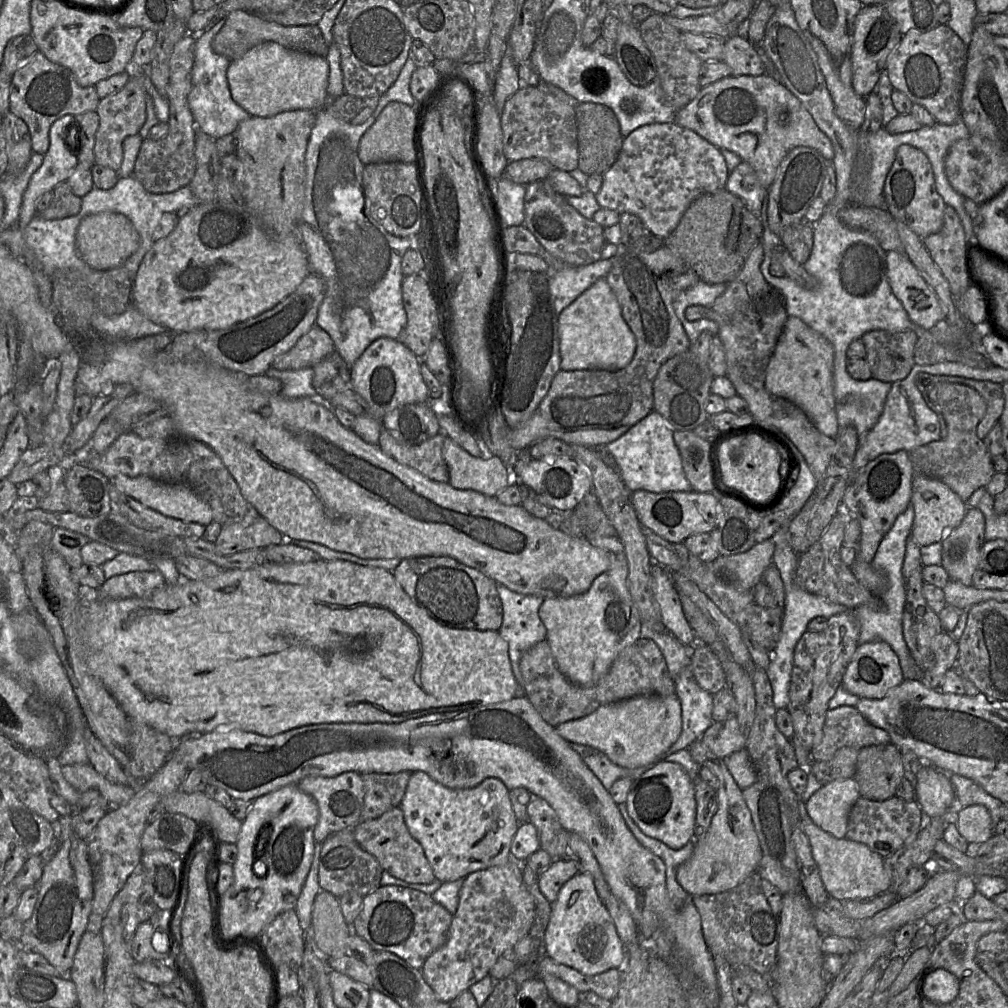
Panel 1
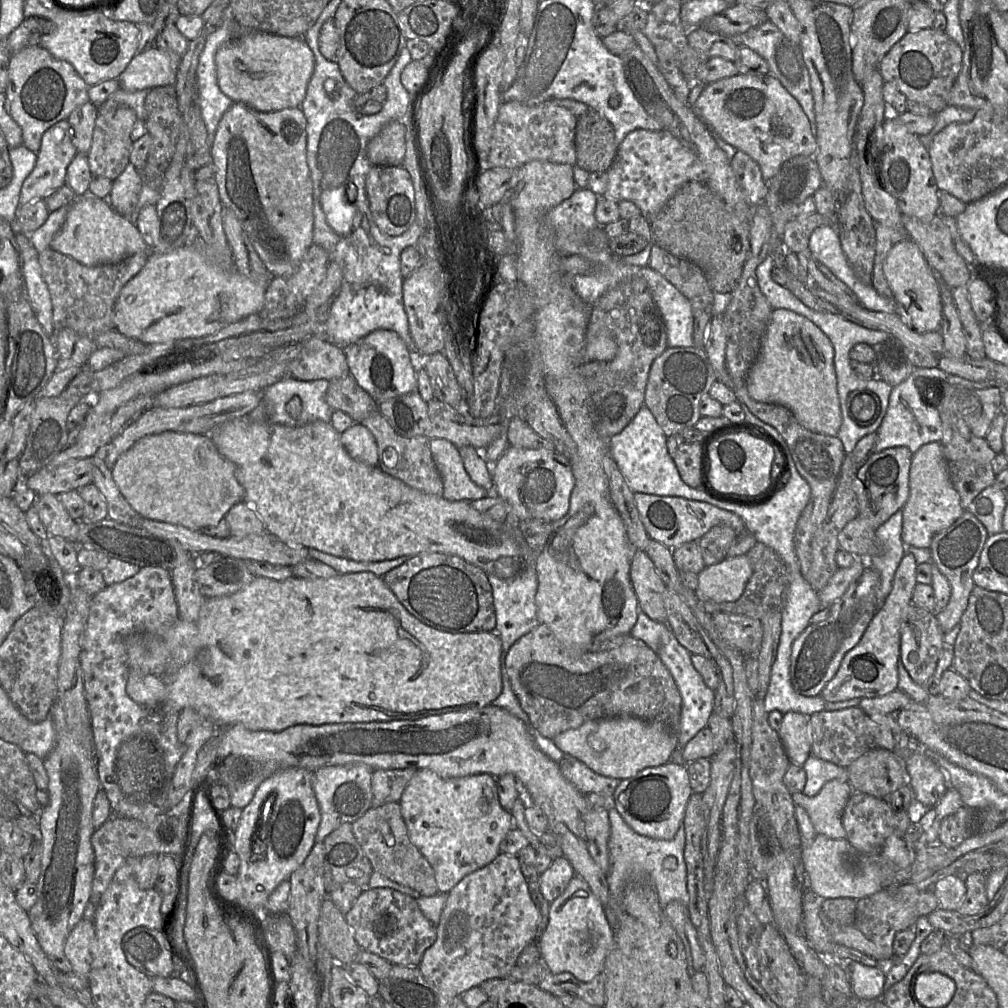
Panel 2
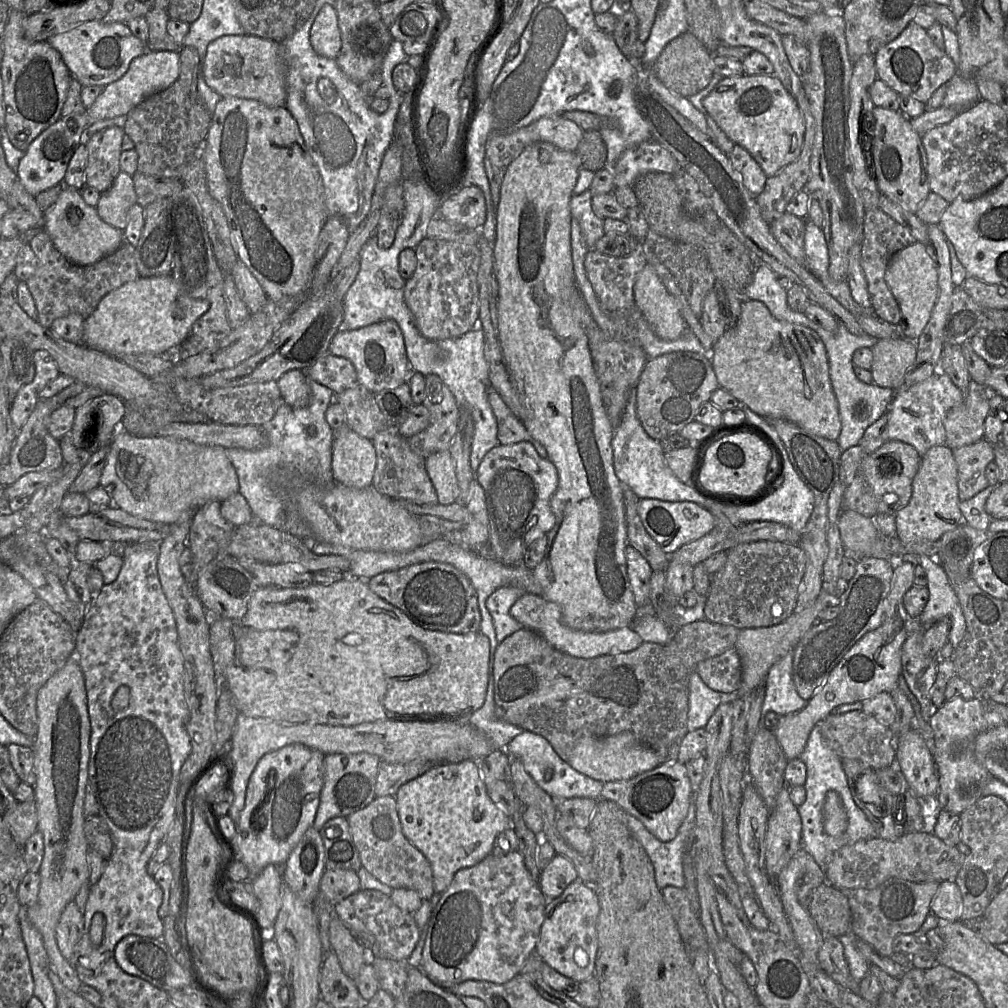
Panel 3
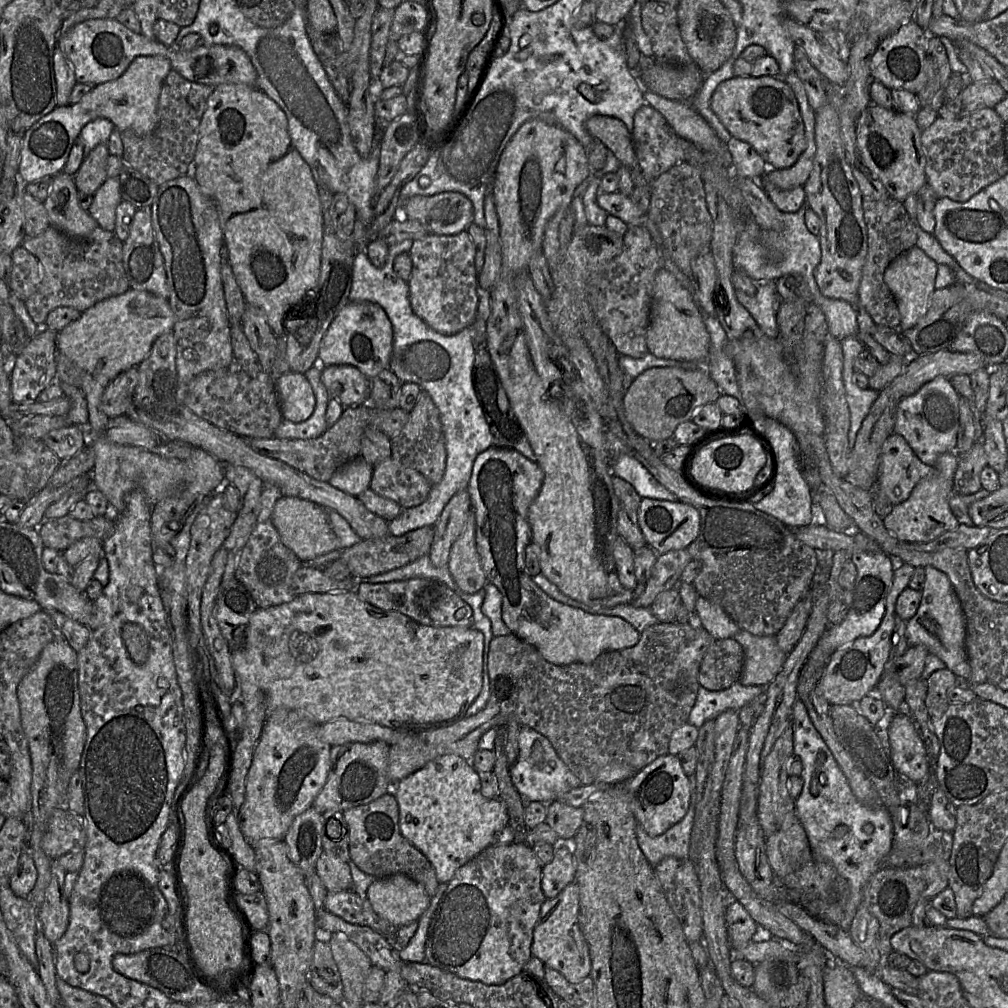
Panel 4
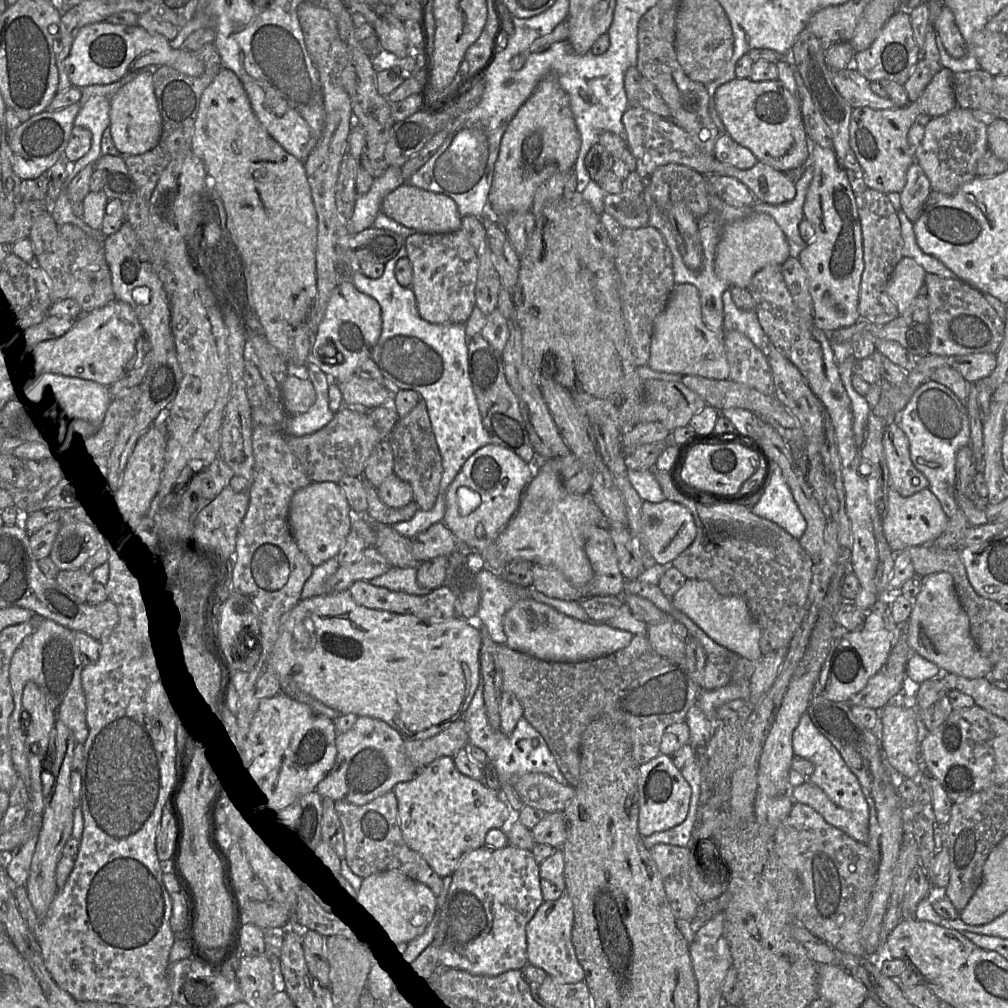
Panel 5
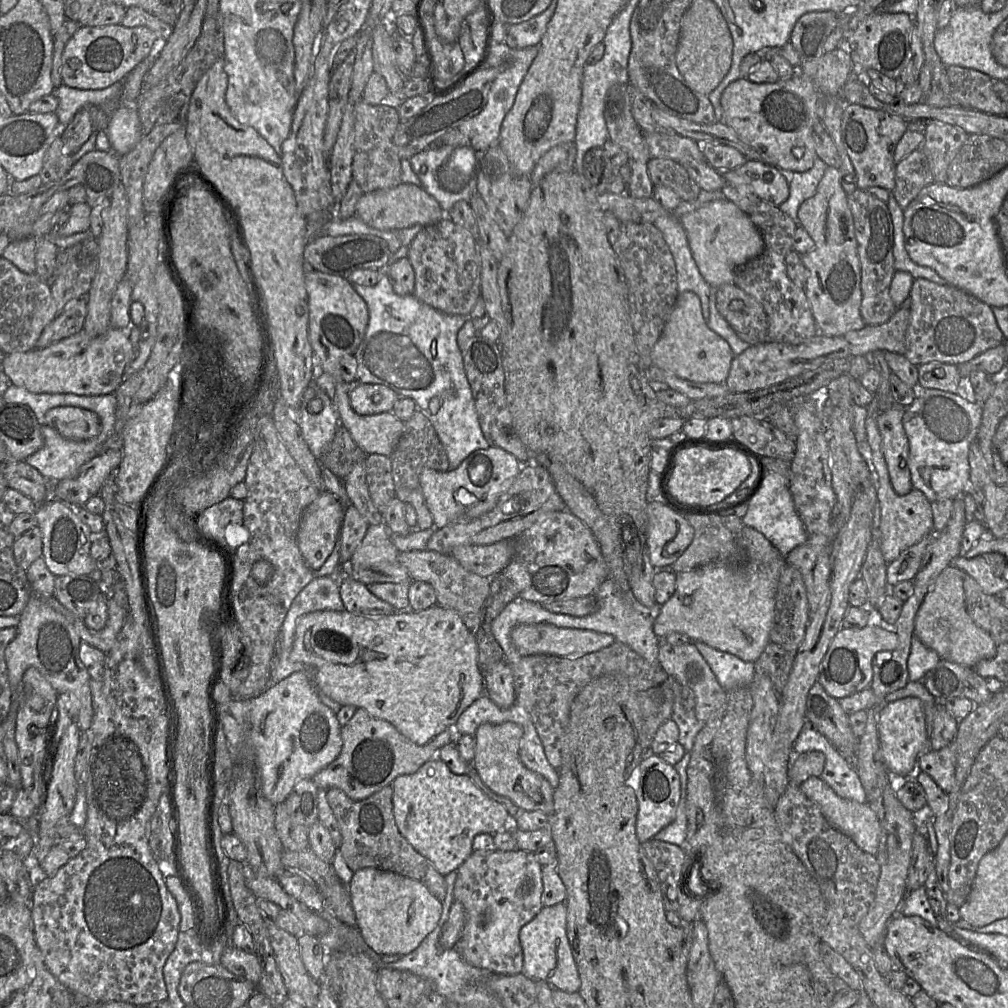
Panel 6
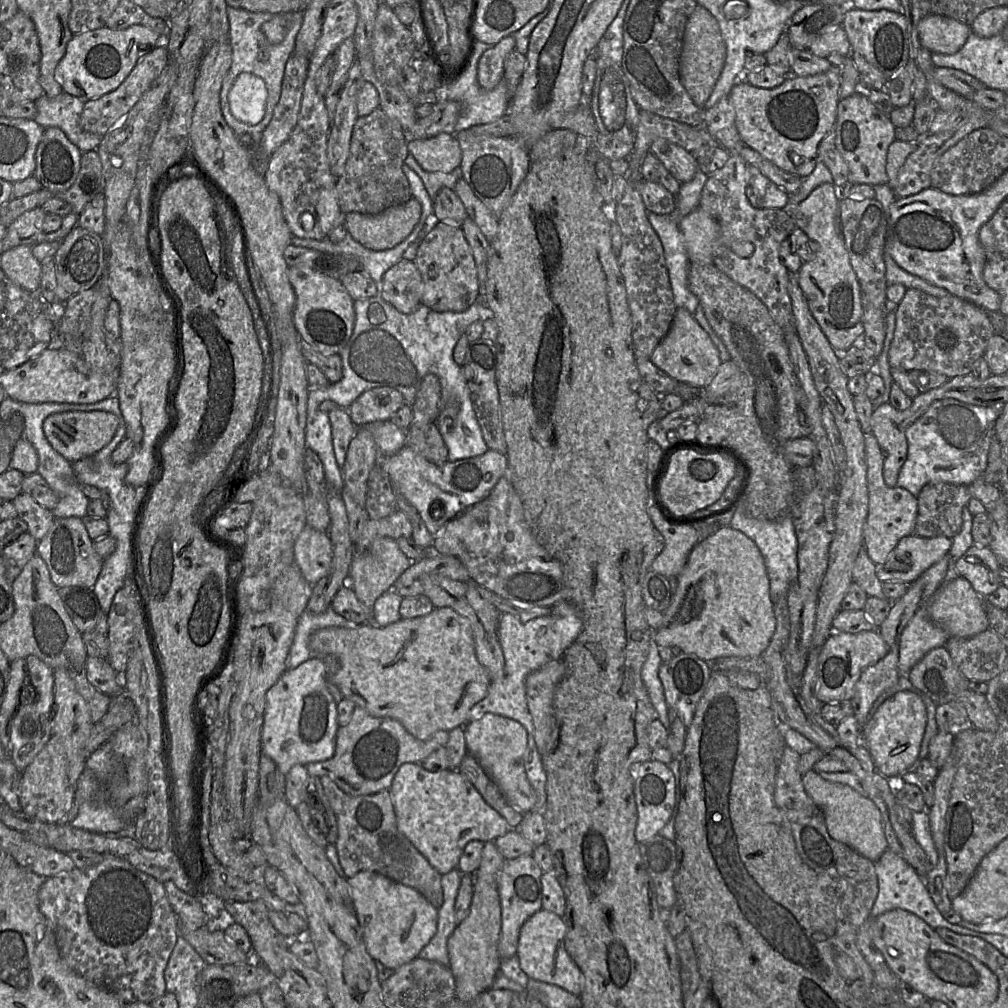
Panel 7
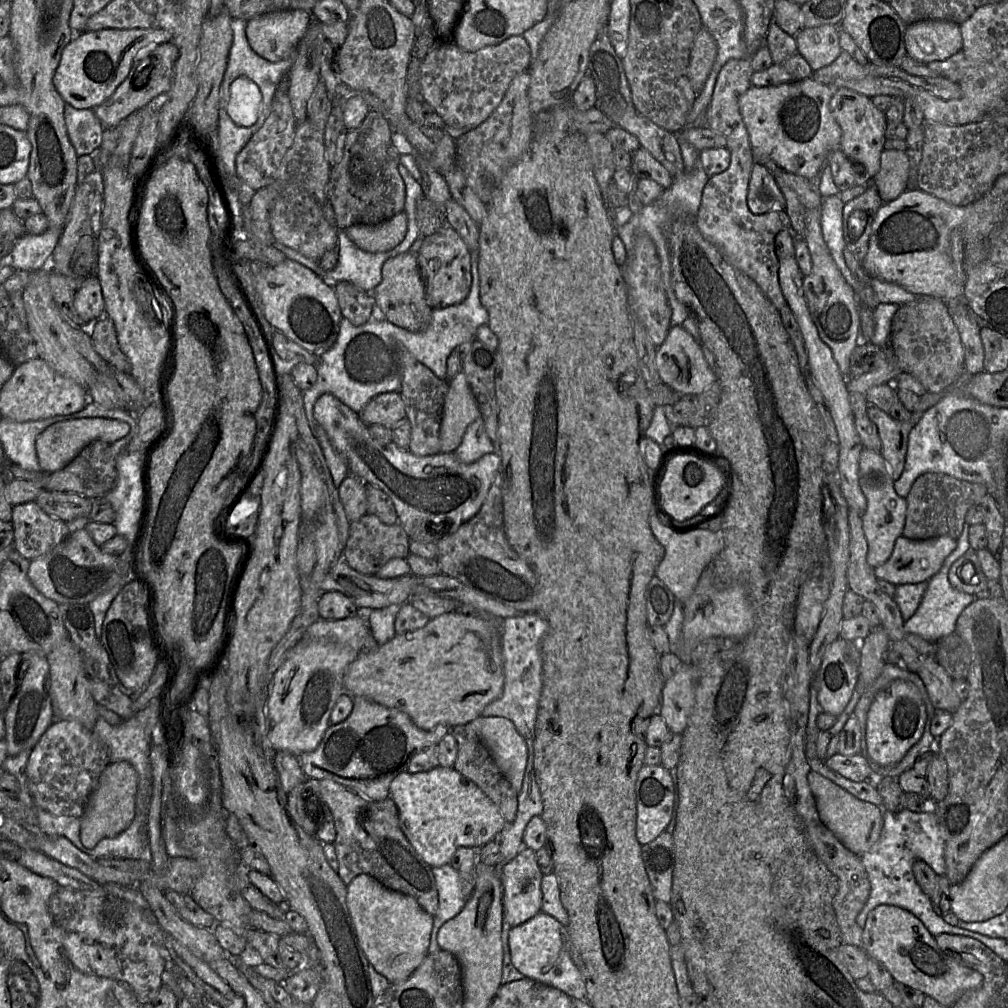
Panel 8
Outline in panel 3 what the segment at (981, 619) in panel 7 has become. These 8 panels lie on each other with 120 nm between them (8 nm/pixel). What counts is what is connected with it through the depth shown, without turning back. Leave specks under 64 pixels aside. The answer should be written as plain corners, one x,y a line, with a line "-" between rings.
921,554
918,560
926,573
929,591
928,602
918,619
925,628
929,628
943,618
948,618
951,623
948,642
956,648
966,631
958,597
935,557

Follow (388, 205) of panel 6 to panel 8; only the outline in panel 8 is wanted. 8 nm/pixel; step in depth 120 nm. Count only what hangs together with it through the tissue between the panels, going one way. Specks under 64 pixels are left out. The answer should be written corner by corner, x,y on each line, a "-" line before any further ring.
401,211
392,218
376,225
354,224
345,230
346,235
361,250
371,253
386,252
402,242
407,232
407,215

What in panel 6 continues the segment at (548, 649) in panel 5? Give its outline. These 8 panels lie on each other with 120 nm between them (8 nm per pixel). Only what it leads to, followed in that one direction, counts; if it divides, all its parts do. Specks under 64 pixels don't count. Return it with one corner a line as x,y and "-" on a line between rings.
520,624
511,632
512,643
521,656
551,655
580,657
616,642
609,634
559,628
550,624

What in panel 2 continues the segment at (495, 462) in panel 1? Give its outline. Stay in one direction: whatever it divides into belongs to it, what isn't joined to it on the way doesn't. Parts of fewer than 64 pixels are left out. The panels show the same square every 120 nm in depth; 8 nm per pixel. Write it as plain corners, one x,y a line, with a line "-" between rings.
431,438
430,449
443,482
442,498
470,502
488,495
483,487
469,477
456,445
446,439

